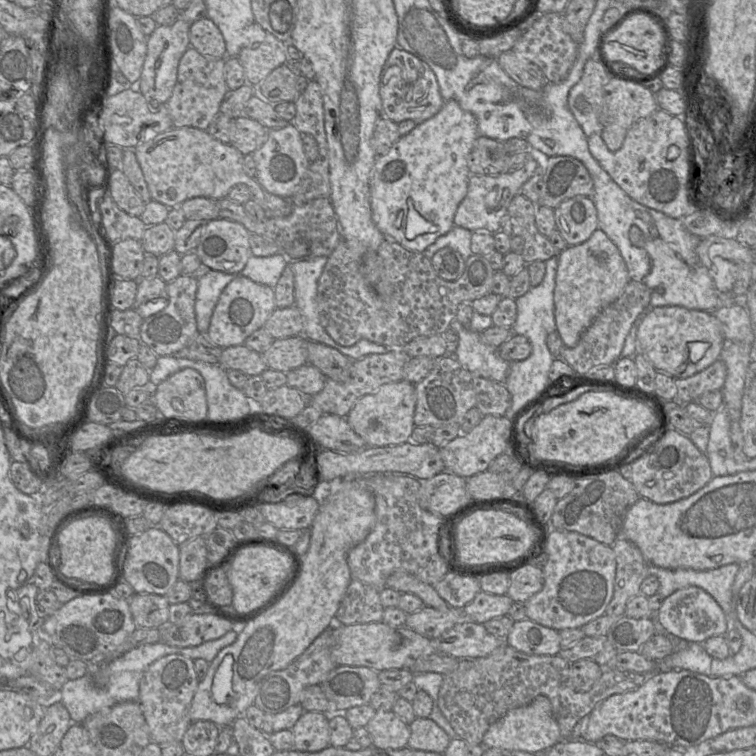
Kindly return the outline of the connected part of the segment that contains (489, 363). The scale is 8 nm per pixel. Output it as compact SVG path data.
M456 319L450 326L458 334L458 345L454 353L457 361L476 376L504 383L510 363L501 358L498 347L485 344L480 338L481 333L471 331Z

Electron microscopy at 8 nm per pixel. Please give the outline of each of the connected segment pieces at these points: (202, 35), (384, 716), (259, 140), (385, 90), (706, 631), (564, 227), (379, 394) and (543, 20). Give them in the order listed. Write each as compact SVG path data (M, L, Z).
M207 16L190 25L190 46L208 58L225 58L226 44L217 25Z
M392 710L376 711L365 726L370 734L372 746L378 749L400 749L407 747L410 737L409 725Z
M245 115L233 120L230 143L244 156L252 154L267 140L270 129Z
M398 46L391 51L383 66L379 93L382 101L383 118L388 118L397 124L404 120L413 120L416 124L420 124L434 116L445 102L431 68Z
M696 586L679 589L666 597L655 617L669 634L688 643L703 644L713 636L726 635L731 627L729 617L716 600Z
M577 195L562 201L554 209L556 229L568 246L587 241L598 229L598 217L591 197Z
M404 379L380 386L356 401L346 416L351 428L363 438L366 446L388 446L410 441L416 407L415 384Z
M563 13L540 14L511 49L536 64L548 82L558 83L568 75L578 52L578 44L563 30Z

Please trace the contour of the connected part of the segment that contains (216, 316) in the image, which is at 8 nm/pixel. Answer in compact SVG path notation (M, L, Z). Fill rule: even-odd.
M244 276L236 277L222 291L206 335L221 348L243 345L254 331L264 326L275 309L274 288L256 283Z

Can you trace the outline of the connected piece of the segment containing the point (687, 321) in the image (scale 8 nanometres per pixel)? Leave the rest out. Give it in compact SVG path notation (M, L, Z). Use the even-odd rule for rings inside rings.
M681 306L653 308L637 330L638 353L642 353L658 372L674 379L685 379L706 369L719 359L725 339L717 318L708 311Z

